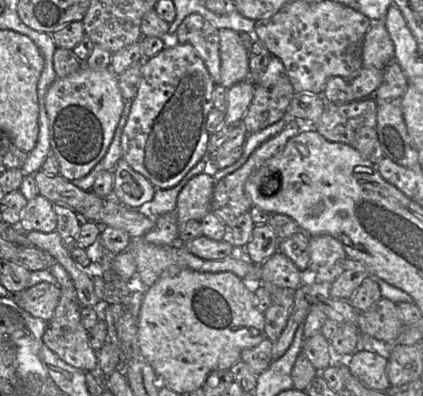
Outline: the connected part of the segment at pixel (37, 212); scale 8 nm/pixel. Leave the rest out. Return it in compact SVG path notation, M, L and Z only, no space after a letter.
M40 194L27 201L19 222L21 230L50 233L56 230L56 226L57 219L53 210L53 203Z

